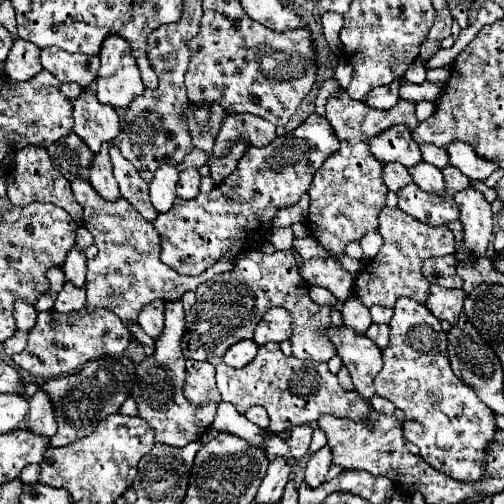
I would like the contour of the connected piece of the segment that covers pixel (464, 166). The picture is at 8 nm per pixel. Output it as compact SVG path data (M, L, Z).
M451 142L447 146L447 152L449 152L449 162L471 180L485 180L499 168L499 162L481 160L477 152L473 152L473 148L465 142Z

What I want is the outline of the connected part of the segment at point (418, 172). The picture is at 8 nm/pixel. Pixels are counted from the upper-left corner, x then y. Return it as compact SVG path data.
M421 162L421 164L413 166L413 168L409 168L409 172L411 172L415 184L419 184L425 192L445 196L445 178L443 178L441 170L433 168L427 162Z

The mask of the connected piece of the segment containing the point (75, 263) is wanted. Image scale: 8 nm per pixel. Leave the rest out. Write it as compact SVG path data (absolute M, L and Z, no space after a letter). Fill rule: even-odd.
M71 248L69 254L67 254L67 260L63 264L65 280L71 282L77 288L83 288L85 286L85 272L87 272L85 264L87 264L85 252L79 250L79 248Z

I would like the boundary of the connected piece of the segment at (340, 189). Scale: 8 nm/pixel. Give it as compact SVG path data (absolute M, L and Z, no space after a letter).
M339 90L335 96L331 96L325 108L325 118L333 126L341 148L315 172L313 184L309 188L311 206L307 228L331 254L341 254L345 252L347 242L361 240L367 232L379 228L377 216L387 202L389 190L383 182L383 162L373 158L369 140L395 124L405 124L409 132L413 132L419 120L415 116L415 104L409 100L399 100L391 110L379 110L369 108L365 102L353 100L347 90Z

